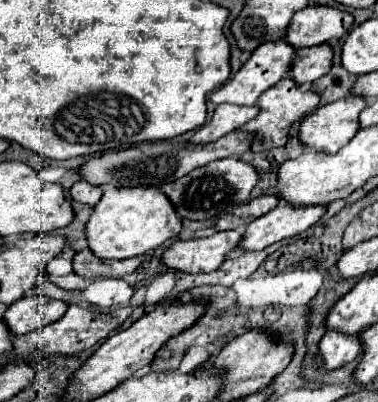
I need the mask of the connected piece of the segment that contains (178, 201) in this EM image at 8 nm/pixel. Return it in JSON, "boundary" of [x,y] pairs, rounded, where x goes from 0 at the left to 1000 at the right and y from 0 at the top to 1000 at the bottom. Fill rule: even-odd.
{"boundary":[[[593,393],[593,398],[566,398],[545,413],[529,413],[450,458],[434,458],[429,478],[450,493],[476,542],[561,547],[656,502],[661,478],[683,453],[688,453],[688,433],[667,408],[646,398],[624,398],[624,393]]]}

